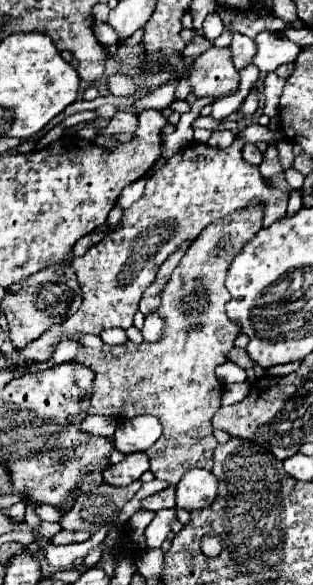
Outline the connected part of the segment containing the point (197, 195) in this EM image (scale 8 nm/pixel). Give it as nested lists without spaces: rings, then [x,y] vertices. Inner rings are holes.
[[[250,123],[242,129],[234,143],[226,149],[210,147],[206,143],[192,143],[186,151],[172,155],[166,161],[166,171],[156,171],[146,181],[146,191],[132,207],[128,207],[120,219],[120,225],[112,229],[100,243],[92,245],[82,257],[74,257],[72,269],[78,277],[82,291],[82,307],[66,323],[50,327],[32,345],[40,347],[38,355],[32,355],[34,361],[44,363],[52,359],[56,345],[64,339],[76,339],[78,335],[100,335],[102,329],[128,329],[132,325],[134,313],[142,291],[154,281],[158,267],[166,257],[178,251],[182,245],[192,243],[198,233],[226,215],[248,207],[250,201],[260,201],[264,209],[262,225],[270,227],[274,221],[286,215],[288,193],[282,193],[276,187],[270,187],[256,165],[250,165],[242,159],[242,147],[246,143],[276,141],[276,135],[258,123]],[[186,153],[194,155],[186,159]]]

